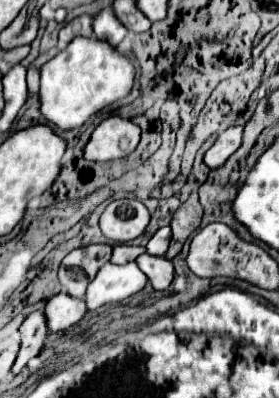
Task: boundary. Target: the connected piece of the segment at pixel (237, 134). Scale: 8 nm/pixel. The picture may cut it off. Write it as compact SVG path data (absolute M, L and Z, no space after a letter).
M230 126L224 132L220 132L218 138L216 138L216 142L212 144L212 148L206 152L204 162L210 168L222 166L240 148L240 144L242 144L242 132L244 132L244 126Z

